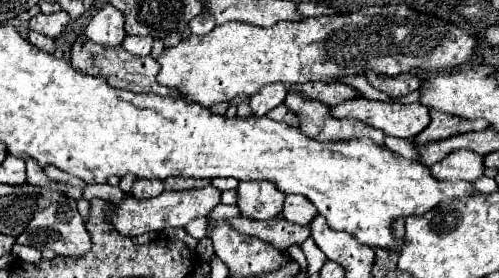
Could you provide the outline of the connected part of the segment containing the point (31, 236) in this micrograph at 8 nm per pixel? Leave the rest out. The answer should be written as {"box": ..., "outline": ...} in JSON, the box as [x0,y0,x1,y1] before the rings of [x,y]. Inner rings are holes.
{"box":[16,196,92,258],"outline":[[[68,196],[52,202],[48,208],[38,212],[32,218],[30,226],[26,226],[22,236],[16,238],[16,242],[26,244],[26,246],[34,246],[38,250],[50,248],[60,256],[74,256],[74,258],[82,258],[86,252],[90,252],[90,246],[92,246],[92,238],[84,226],[80,212],[76,210],[76,200],[68,198]]]}

